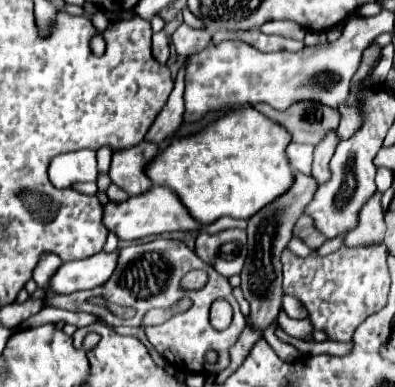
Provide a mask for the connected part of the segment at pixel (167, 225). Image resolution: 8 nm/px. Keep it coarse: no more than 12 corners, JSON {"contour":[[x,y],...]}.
{"contour":[[168,187],[104,205],[122,241],[200,229]]}

